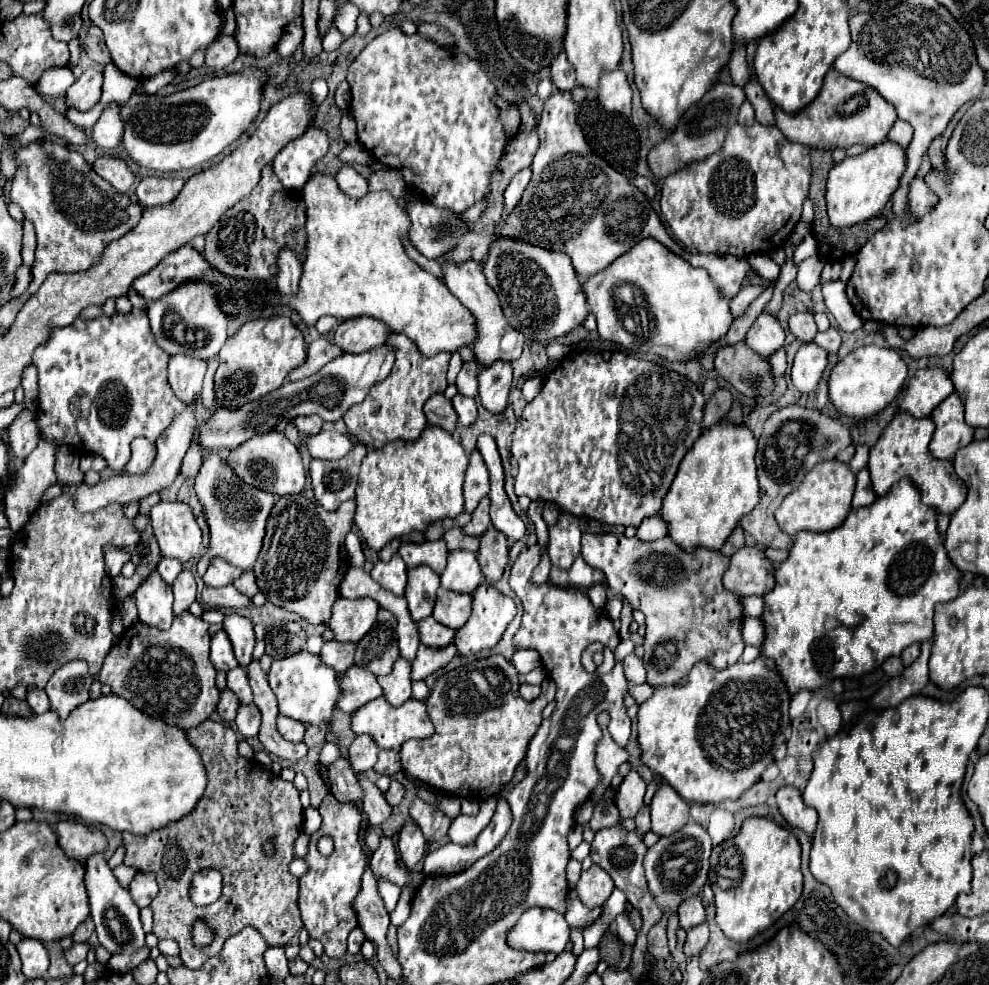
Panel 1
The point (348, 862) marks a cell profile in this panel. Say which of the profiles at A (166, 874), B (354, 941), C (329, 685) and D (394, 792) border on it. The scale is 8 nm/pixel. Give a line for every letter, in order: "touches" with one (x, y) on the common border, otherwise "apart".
A: touches (298, 905)
B: touches (348, 935)
C: apart
D: apart

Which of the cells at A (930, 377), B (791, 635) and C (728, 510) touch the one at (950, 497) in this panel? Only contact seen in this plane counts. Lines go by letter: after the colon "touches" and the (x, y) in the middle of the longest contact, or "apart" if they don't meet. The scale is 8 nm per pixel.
A: touches (914, 415)
B: touches (917, 489)
C: apart

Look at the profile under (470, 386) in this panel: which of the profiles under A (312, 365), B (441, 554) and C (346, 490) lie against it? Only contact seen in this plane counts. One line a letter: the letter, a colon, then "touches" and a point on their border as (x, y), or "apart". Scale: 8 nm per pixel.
A: apart
B: apart
C: apart

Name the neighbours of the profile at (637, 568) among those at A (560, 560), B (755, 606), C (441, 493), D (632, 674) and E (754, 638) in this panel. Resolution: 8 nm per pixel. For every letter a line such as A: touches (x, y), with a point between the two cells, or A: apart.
A: touches (580, 543)
B: touches (742, 607)
C: apart
D: touches (645, 670)
E: touches (741, 632)

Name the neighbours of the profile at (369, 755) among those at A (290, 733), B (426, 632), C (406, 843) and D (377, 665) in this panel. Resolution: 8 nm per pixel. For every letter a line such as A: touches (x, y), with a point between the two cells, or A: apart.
A: apart
B: apart
C: apart
D: apart

